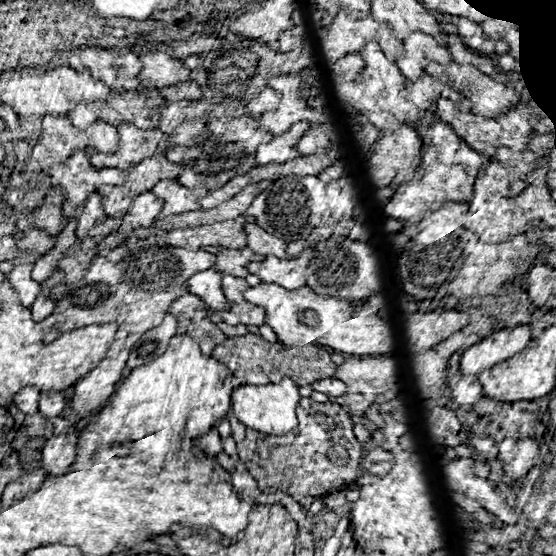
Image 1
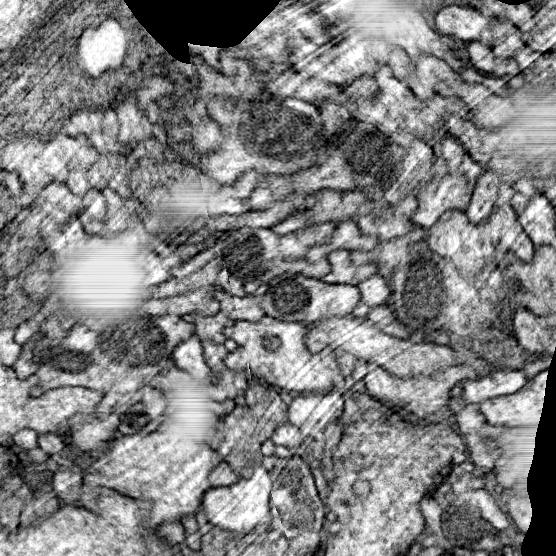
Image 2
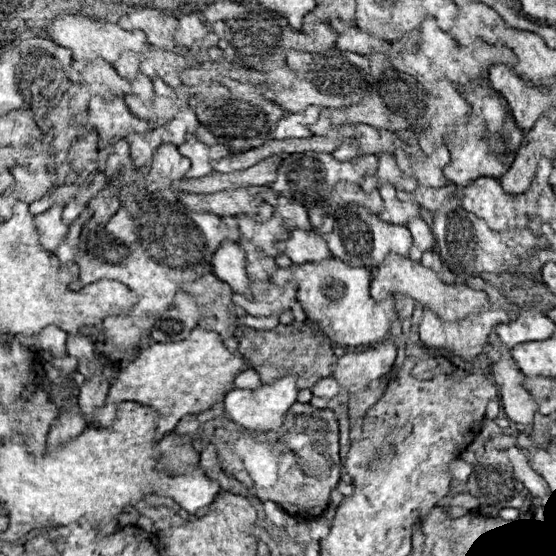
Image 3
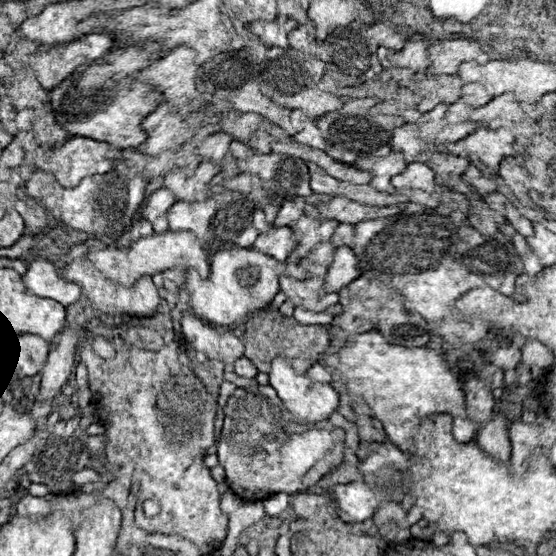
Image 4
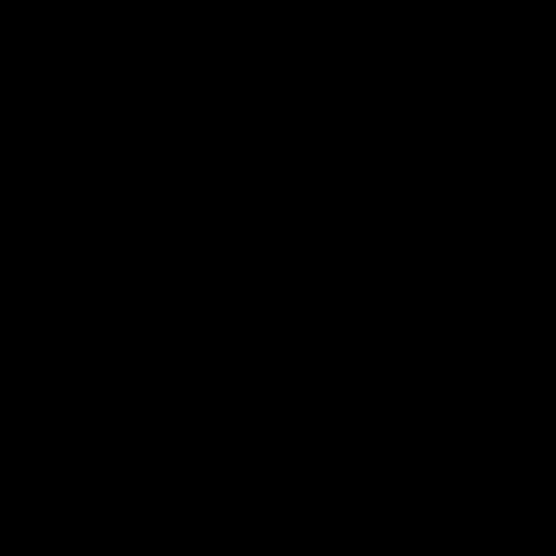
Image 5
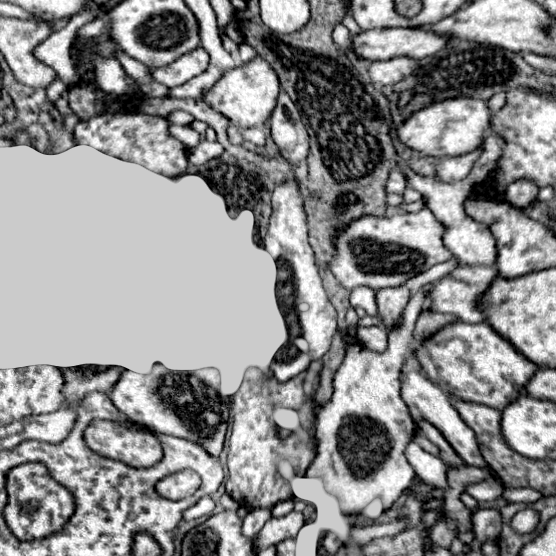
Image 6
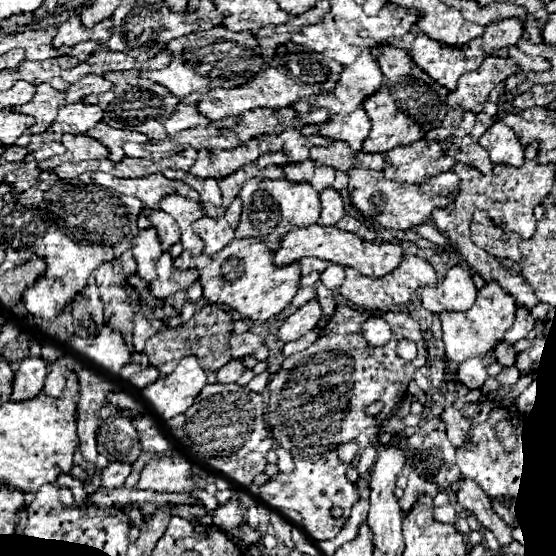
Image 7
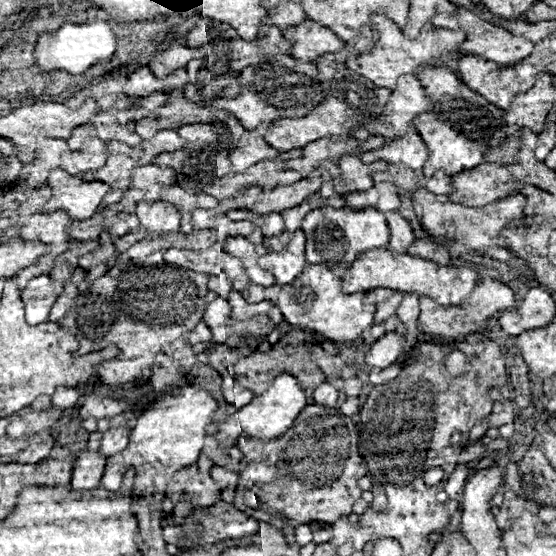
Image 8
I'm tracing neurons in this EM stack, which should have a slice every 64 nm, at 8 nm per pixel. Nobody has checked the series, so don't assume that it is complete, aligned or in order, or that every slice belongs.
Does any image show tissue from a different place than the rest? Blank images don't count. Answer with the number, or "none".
6

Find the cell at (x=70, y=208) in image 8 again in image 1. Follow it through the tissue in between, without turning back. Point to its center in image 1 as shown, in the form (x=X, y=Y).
(x=79, y=178)

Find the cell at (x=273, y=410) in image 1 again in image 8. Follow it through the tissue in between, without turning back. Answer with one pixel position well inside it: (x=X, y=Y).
(x=271, y=413)

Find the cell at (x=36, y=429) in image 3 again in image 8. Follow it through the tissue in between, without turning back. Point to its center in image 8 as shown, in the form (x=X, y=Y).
(x=4, y=481)

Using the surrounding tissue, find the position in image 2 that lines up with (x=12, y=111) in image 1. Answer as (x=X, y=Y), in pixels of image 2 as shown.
(x=18, y=180)

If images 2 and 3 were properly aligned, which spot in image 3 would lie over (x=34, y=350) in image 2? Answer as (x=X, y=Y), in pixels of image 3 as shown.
(x=80, y=234)

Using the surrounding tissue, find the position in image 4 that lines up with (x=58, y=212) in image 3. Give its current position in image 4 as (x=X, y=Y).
(x=537, y=231)

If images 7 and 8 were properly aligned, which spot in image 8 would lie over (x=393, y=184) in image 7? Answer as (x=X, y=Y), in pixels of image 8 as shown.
(x=464, y=208)

